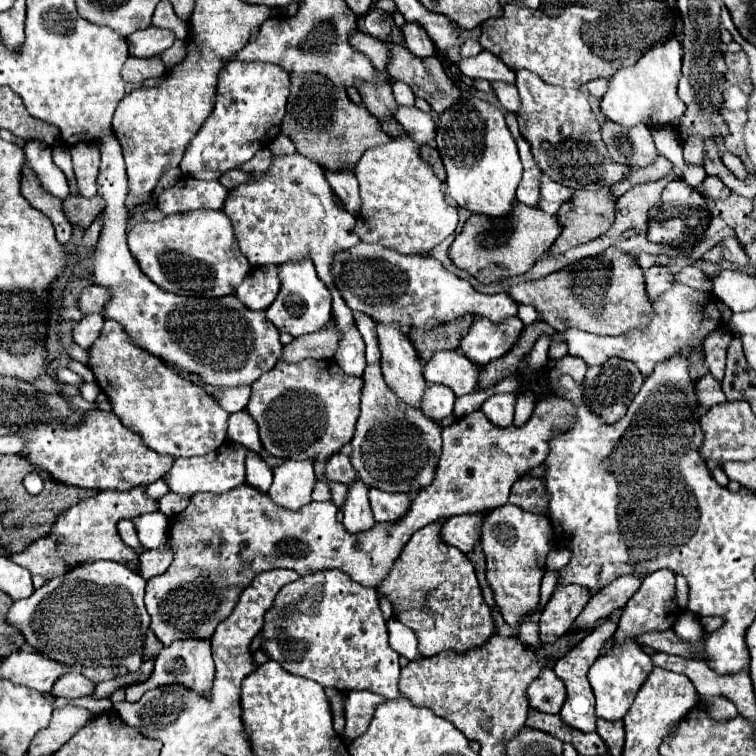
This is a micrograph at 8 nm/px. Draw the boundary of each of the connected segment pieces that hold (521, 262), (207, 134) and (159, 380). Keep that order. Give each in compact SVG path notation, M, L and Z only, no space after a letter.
M515 203L513 211L505 217L493 219L487 215L471 215L463 225L463 231L449 247L449 257L459 269L467 271L483 285L489 285L529 271L539 261L539 257L549 251L559 233L561 225L557 223L555 215L547 215L539 207Z
M231 61L219 73L217 105L201 131L189 143L181 171L195 179L213 181L225 171L235 169L249 161L259 149L267 147L281 131L285 103L289 95L289 73L277 65L261 61Z
M105 319L99 339L89 349L87 365L95 373L101 391L111 399L113 413L127 429L141 433L143 441L157 453L175 459L193 457L211 453L225 443L229 413L201 385L183 379L165 361L161 365L161 359L145 353L145 349L137 349L117 321Z

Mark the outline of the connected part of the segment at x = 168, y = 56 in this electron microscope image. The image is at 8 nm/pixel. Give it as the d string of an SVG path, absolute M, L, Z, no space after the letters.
M175 41L175 45L173 45L171 49L167 49L167 51L163 51L161 57L163 57L165 67L171 69L171 67L177 65L179 61L183 61L183 57L185 57L185 43L183 43L183 41Z

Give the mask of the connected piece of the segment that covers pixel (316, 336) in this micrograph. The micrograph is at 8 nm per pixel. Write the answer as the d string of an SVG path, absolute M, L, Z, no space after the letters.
M327 327L317 333L301 335L293 343L289 343L283 351L283 361L297 363L303 359L331 359L341 341L341 333L337 329Z

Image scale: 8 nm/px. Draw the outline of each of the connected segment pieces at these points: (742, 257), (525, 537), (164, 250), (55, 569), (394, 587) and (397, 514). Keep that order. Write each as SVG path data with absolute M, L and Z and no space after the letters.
M736 237L723 241L723 257L738 267L747 266L749 258Z
M505 503L485 515L481 525L481 547L487 559L487 583L493 589L495 605L503 621L517 633L517 621L525 609L539 605L539 587L545 573L545 559L549 549L555 545L553 527L547 515L533 515L511 503Z
M191 211L167 215L157 223L137 223L129 233L129 249L141 271L161 289L177 295L223 297L245 279L251 265L241 255L229 217L223 211Z
M139 485L137 489L129 489L129 491L101 491L95 497L81 501L79 505L71 507L57 519L57 523L51 529L53 531L51 535L31 543L23 553L13 555L13 561L31 571L35 589L39 589L45 581L71 571L73 567L77 567L83 561L107 559L107 561L127 563L135 571L137 555L133 553L133 549L129 549L121 541L121 537L117 533L117 521L133 519L133 517L153 513L159 509L159 503L155 499L147 497L145 489L147 487Z
M437 521L419 529L379 587L393 603L393 617L417 633L417 649L421 649L423 657L441 651L467 653L495 635L493 613L481 595L473 563L465 553L441 539L441 525L443 521Z
M369 489L369 503L377 523L393 523L405 517L409 501L413 501L413 497L405 493L385 493L381 489Z

